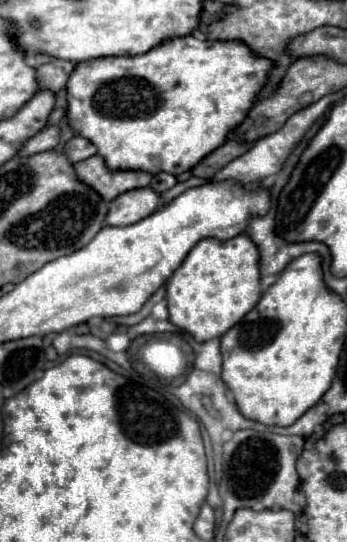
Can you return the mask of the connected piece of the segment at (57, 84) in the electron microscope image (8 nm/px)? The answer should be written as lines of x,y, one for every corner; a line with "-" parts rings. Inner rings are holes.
52,60
50,64
44,64
44,66
38,66
36,68
36,74
38,74
38,84
40,88
50,88
54,92
62,90
70,78
70,74
74,72
74,66
72,62
68,60

